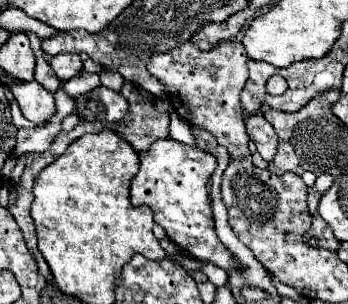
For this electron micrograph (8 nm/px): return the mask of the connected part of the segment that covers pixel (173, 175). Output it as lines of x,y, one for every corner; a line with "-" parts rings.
159,139
151,145
149,151
139,153
141,165
137,175
131,181
131,203
133,205
149,205
167,237
187,255
193,255
199,261
215,263
227,273
243,273
241,263
235,255
219,241
215,233
213,209
209,199
209,177
217,167
217,159
203,149
179,143
175,139

